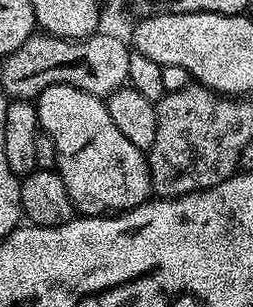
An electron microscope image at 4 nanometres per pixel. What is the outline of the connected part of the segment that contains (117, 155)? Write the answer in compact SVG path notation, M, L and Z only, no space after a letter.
M55 84L35 99L41 130L53 141L53 154L57 157L55 169L67 184L67 196L71 196L74 211L81 216L105 216L110 212L133 210L150 201L153 181L149 175L149 160L146 151L135 148L123 132L111 120L108 105L91 92L83 92L67 84Z

